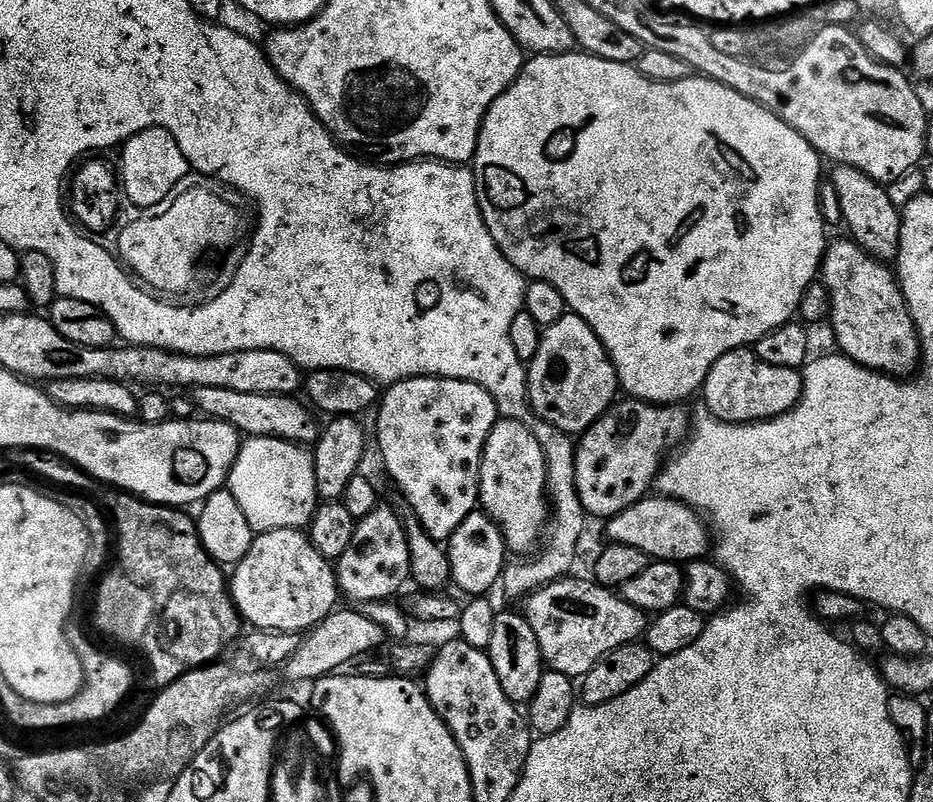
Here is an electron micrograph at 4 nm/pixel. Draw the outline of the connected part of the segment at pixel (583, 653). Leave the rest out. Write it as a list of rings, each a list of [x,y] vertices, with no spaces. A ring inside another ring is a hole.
[[[572,579],[555,580],[553,584],[547,584],[533,592],[523,601],[522,615],[538,638],[538,646],[544,655],[545,665],[553,672],[583,678],[606,654],[610,654],[610,650],[618,650],[618,646],[637,643],[645,635],[650,620],[642,610],[630,606],[630,602],[626,602],[613,589],[604,588],[591,579],[588,579],[589,581]]]

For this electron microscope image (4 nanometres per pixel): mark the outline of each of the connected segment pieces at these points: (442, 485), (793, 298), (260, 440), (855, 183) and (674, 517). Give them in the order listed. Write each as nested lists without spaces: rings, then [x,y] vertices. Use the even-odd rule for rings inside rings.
[[[419,376],[418,378],[410,378],[409,380],[403,380],[402,382],[391,385],[383,393],[375,416],[376,440],[374,440],[374,444],[375,447],[380,449],[382,458],[385,459],[384,471],[387,479],[392,479],[404,491],[404,496],[408,499],[407,507],[420,519],[422,526],[426,530],[426,534],[430,534],[432,540],[447,542],[454,534],[454,530],[458,530],[458,526],[462,526],[462,522],[466,522],[466,518],[471,512],[477,511],[478,508],[480,498],[480,459],[484,453],[484,447],[488,441],[490,430],[496,425],[498,419],[498,409],[494,398],[490,398],[490,394],[486,390],[482,390],[482,386],[478,386],[469,380],[451,380],[450,378],[442,378],[441,376]]]
[[[583,50],[533,55],[525,63],[514,83],[495,100],[490,106],[490,110],[484,115],[474,157],[478,206],[482,210],[482,218],[490,230],[494,242],[500,247],[504,257],[519,272],[523,272],[529,281],[550,282],[550,286],[554,286],[558,290],[558,294],[562,294],[565,305],[591,326],[594,334],[603,342],[608,356],[612,359],[612,364],[616,367],[619,387],[623,391],[625,388],[628,391],[625,393],[631,399],[643,400],[646,404],[659,404],[661,406],[665,404],[679,405],[684,402],[687,396],[692,396],[695,392],[697,395],[703,389],[714,362],[718,362],[718,358],[722,358],[722,354],[730,354],[730,350],[755,346],[759,340],[766,338],[766,334],[778,330],[799,313],[802,294],[806,294],[806,290],[821,275],[826,251],[824,216],[820,213],[820,164],[822,165],[820,153],[812,149],[810,142],[806,142],[806,138],[802,138],[802,134],[798,134],[790,126],[786,126],[786,122],[782,122],[782,118],[778,118],[770,110],[766,110],[760,104],[750,102],[750,98],[742,98],[742,94],[738,94],[718,82],[707,80],[706,77],[699,74],[690,74],[686,79],[678,82],[656,84],[652,80],[647,80],[640,72],[639,67],[603,60],[597,56],[590,56]]]
[[[253,436],[247,441],[246,455],[234,462],[226,490],[234,494],[234,502],[242,506],[242,514],[246,514],[246,522],[250,522],[253,533],[307,529],[318,507],[313,453],[307,447],[291,444],[288,440]]]
[[[845,164],[833,167],[832,188],[836,191],[836,204],[848,223],[851,239],[865,252],[881,262],[895,261],[900,249],[901,209],[888,197],[889,189],[879,180],[872,180],[862,170]]]
[[[659,494],[649,495],[634,506],[619,512],[607,521],[608,540],[622,546],[634,546],[653,561],[687,562],[703,560],[710,552],[710,528],[697,509],[680,500],[669,500]]]

